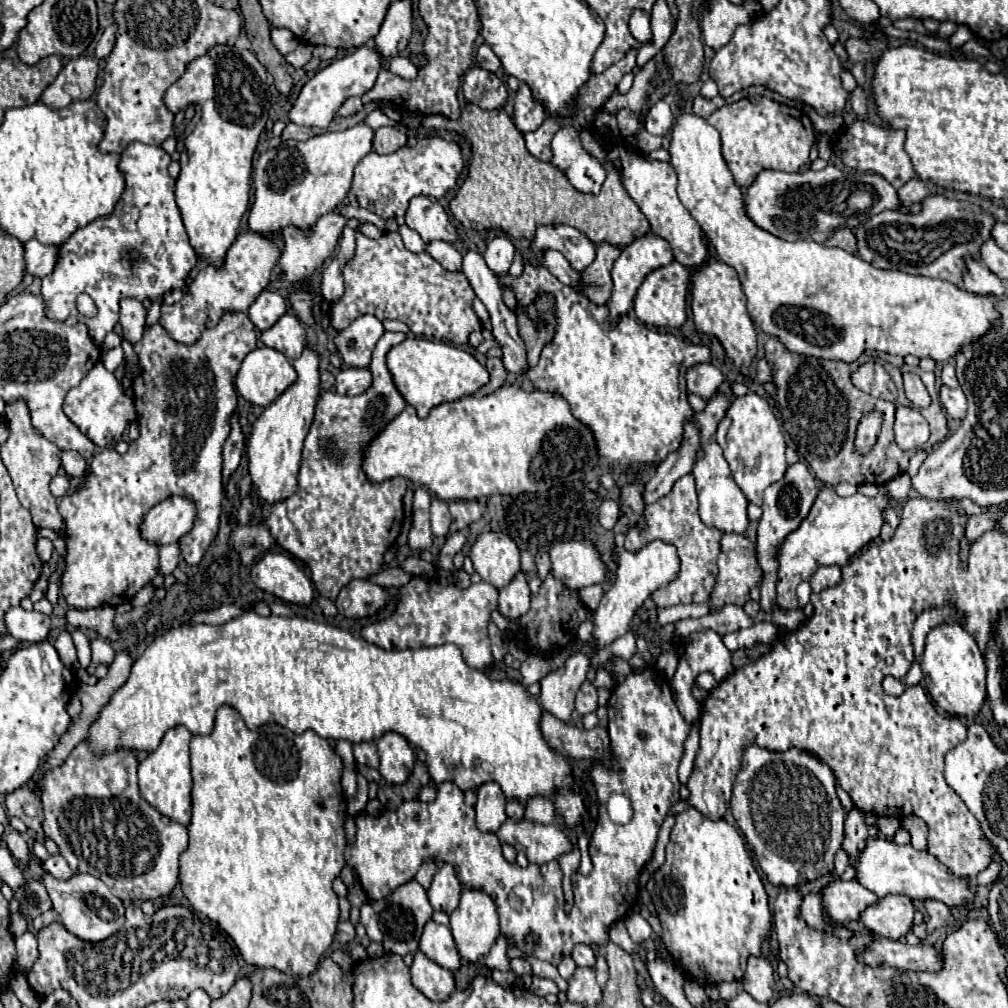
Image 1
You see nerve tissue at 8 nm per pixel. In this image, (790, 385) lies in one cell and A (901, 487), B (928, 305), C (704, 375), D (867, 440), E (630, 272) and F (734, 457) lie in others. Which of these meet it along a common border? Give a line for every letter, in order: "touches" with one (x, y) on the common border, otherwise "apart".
A: touches (895, 477)
B: touches (811, 355)
C: apart
D: touches (876, 436)
E: apart
F: touches (783, 429)

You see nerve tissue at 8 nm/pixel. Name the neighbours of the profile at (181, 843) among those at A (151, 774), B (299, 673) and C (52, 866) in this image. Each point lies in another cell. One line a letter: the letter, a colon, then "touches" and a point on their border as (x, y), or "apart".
A: touches (151, 804)
B: touches (109, 751)
C: touches (67, 862)

